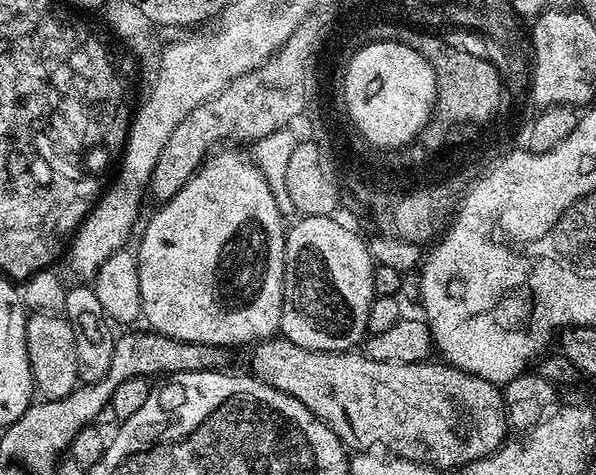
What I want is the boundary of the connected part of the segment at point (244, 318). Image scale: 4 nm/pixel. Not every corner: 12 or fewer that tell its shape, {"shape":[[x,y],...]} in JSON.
{"shape":[[241,148],[135,246],[144,321],[234,348],[281,329],[286,223]]}

